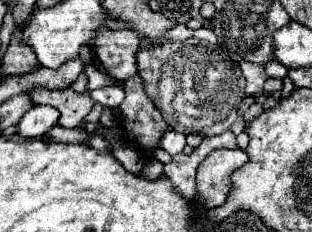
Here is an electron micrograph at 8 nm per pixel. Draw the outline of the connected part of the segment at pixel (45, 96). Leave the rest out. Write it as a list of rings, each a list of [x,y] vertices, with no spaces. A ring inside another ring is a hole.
[[[70,86],[66,90],[48,90],[48,88],[32,88],[30,90],[34,104],[48,104],[60,110],[58,124],[64,128],[76,128],[80,120],[94,108],[94,100],[88,92],[74,92]]]

